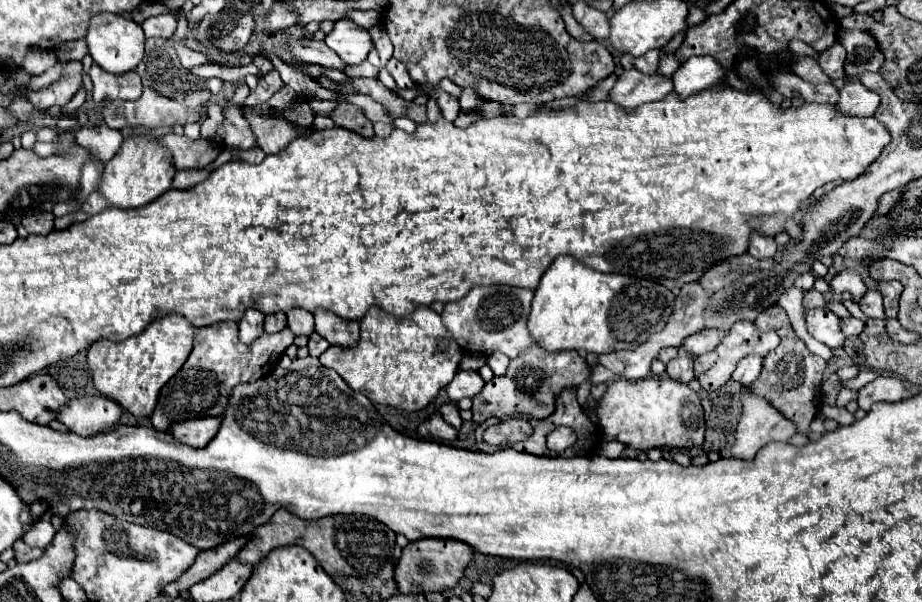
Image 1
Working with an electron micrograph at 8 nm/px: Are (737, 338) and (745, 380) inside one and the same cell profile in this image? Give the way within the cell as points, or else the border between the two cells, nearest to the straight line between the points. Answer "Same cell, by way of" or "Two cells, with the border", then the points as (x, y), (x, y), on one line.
Two cells, with the border (732, 379), (732, 374), (734, 373), (734, 370), (736, 369), (738, 362), (742, 360), (742, 358), (748, 357), (750, 354), (759, 354), (765, 357)

